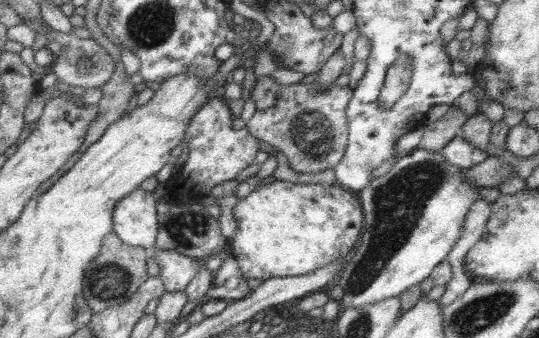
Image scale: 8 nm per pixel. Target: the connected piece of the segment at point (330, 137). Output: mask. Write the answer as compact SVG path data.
M259 75L250 91L256 111L245 122L244 128L258 141L280 151L288 160L288 167L297 173L333 170L347 146L345 113L351 95L352 89L348 85L339 88L330 84L328 88L318 88L314 83L278 84L270 75Z

